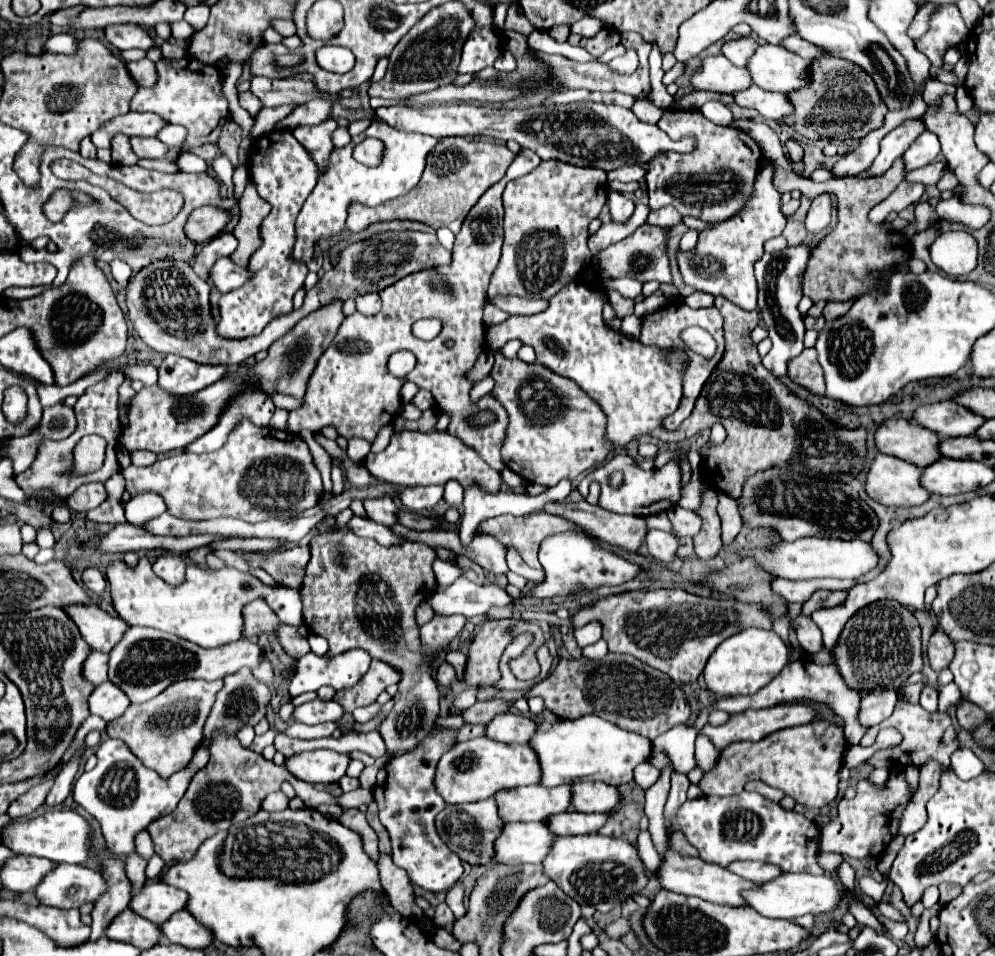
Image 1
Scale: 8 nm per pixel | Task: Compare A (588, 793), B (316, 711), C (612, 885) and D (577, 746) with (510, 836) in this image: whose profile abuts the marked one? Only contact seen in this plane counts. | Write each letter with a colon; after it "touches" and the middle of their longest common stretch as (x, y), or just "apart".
A: apart
B: apart
C: touches (549, 851)
D: apart

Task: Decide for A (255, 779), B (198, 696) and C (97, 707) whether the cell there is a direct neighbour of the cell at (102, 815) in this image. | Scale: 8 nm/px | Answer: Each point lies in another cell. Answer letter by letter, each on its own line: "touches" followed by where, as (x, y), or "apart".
A: touches (184, 792)
B: touches (149, 767)
C: apart

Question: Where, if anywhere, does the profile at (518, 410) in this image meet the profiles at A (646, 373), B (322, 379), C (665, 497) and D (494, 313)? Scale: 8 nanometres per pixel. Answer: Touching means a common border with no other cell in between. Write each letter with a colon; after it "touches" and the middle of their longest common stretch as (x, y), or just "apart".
A: touches (586, 393)
B: touches (506, 428)
C: touches (595, 467)
D: apart

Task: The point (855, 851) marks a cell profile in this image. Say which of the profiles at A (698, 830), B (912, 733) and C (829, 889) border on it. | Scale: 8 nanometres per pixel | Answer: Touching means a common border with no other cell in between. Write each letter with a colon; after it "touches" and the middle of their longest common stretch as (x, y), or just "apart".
A: touches (818, 841)
B: touches (896, 766)
C: apart

